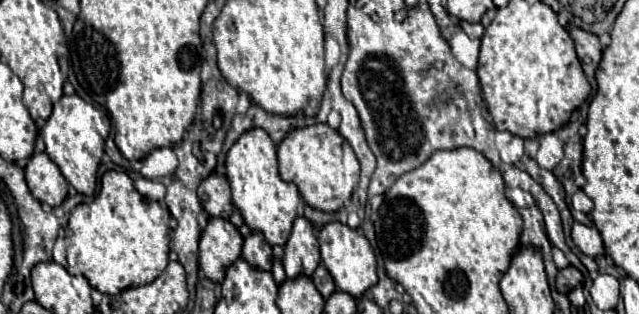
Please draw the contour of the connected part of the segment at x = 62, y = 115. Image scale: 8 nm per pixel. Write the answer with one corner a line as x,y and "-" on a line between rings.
63,95
57,105
53,105
53,113
41,129
41,137
47,145
47,155
57,163
63,177
81,193
91,197
95,193
97,183
97,167
103,155
103,145
109,135
111,121
109,115
99,111
97,107
85,103
79,95

